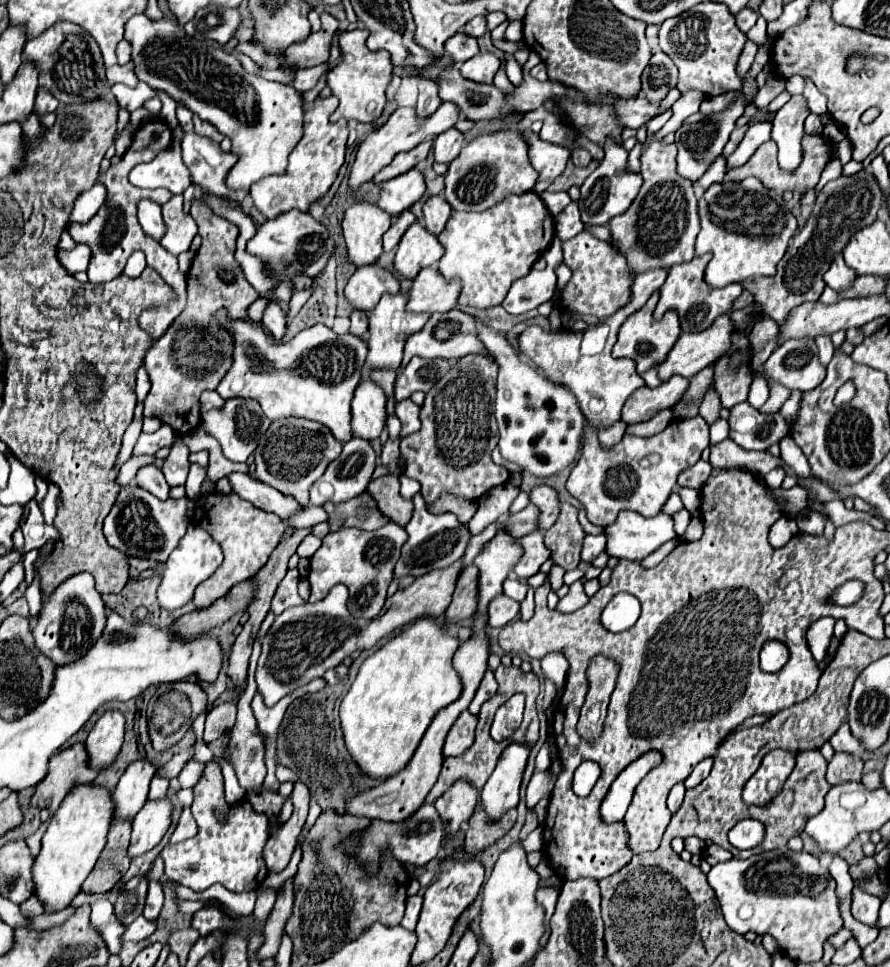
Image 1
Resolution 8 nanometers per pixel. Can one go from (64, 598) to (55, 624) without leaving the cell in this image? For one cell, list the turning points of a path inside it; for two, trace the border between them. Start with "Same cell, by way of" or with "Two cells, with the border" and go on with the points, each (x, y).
Same cell, by way of (57, 611)

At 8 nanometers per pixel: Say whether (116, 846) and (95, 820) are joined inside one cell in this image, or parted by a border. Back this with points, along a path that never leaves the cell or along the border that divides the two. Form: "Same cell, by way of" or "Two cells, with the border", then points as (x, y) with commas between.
Two cells, with the border (81, 891), (84, 880), (88, 878), (90, 872), (94, 869), (102, 850), (105, 848), (114, 819)

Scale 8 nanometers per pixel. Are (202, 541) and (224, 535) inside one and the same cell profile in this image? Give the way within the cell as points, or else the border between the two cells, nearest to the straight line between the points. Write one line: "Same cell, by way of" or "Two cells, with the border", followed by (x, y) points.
Two cells, with the border (192, 522), (197, 523), (200, 528), (206, 530), (220, 545), (223, 552), (223, 562), (218, 571), (196, 588), (192, 601)

